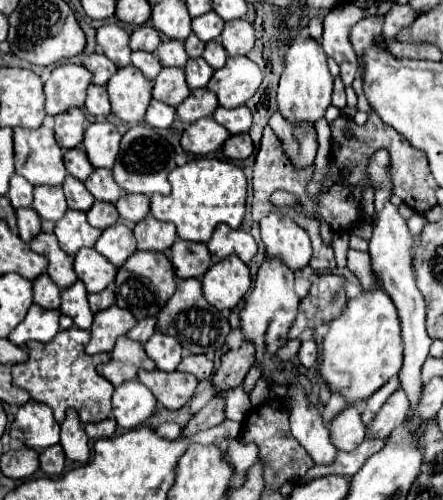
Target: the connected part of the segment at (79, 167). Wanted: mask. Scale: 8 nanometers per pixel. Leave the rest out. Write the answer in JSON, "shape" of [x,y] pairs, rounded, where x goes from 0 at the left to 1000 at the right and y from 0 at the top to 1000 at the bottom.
{"shape":[[[163,296],[163,300],[153,300],[149,308],[144,308],[144,328],[149,328],[149,340],[153,340],[153,348],[163,348],[163,352],[172,352],[176,360],[194,360],[203,348],[208,348],[208,328],[199,324],[199,316],[194,316],[194,308],[181,300],[181,296]]]}

